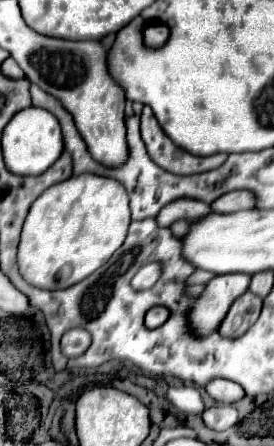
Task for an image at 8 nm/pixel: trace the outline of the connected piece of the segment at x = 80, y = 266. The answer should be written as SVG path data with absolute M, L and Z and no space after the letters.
M96 174L70 176L32 204L18 246L20 274L36 288L70 288L96 272L124 244L128 226L128 194L120 182Z

